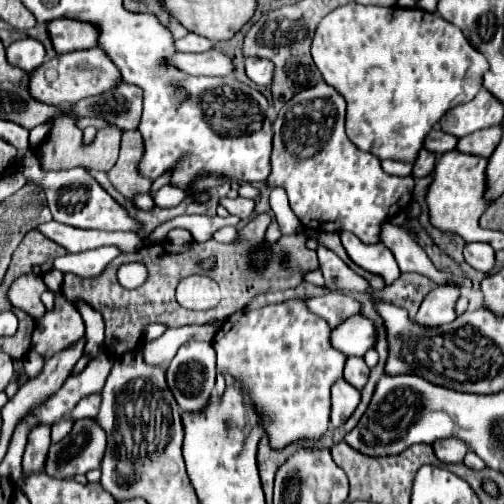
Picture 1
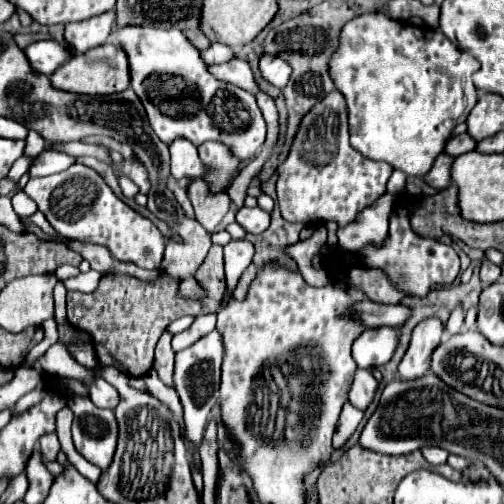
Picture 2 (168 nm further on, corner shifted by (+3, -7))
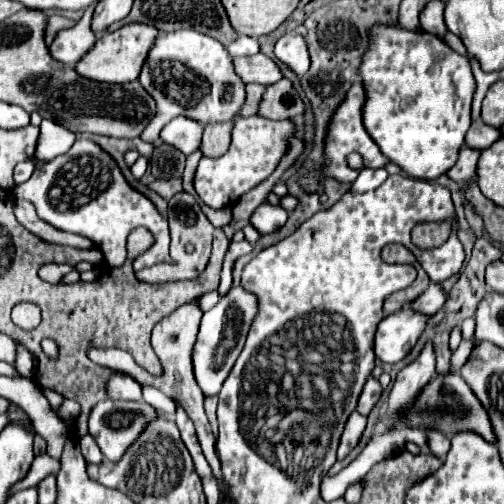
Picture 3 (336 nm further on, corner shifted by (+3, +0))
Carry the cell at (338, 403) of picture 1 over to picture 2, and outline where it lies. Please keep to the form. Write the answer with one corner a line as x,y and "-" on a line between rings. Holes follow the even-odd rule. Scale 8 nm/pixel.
350,403
344,405
344,411
340,415
340,423
338,423
338,429
336,429
336,435
334,435
334,449
340,449
348,441
348,437
356,431
358,423
362,421
362,415
364,413
360,409
352,407

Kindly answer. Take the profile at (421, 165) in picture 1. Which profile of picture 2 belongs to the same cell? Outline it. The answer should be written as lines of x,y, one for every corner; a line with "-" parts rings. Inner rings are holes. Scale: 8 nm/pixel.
442,153
442,155
436,159
432,171
424,177
424,181
426,181
428,185
432,185
434,189
438,189
438,191
450,187
450,185
452,185
452,163
454,163
454,157

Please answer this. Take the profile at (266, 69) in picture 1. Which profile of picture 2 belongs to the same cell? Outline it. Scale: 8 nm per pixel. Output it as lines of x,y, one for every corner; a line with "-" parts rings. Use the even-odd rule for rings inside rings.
264,55
260,59
260,71
266,81
270,81
276,87
284,87
292,75
292,67
278,55

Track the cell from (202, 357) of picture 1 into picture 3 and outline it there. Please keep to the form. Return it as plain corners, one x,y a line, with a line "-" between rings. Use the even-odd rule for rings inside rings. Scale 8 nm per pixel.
236,286
224,298
220,298
220,302
212,310
208,310
202,316
198,338
192,348
192,370
196,376
196,384
200,386
204,396
216,396
220,392
222,382
226,380
228,372
232,370
236,358
242,352
244,332
248,332
254,314
256,314
256,298
244,292
244,288

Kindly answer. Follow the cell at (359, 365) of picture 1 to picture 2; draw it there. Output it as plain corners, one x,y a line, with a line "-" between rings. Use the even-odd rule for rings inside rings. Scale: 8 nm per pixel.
358,369
350,389
350,403
360,411
366,411
366,407
372,403
376,395
376,389
378,389
378,381
374,379
374,375
366,369

